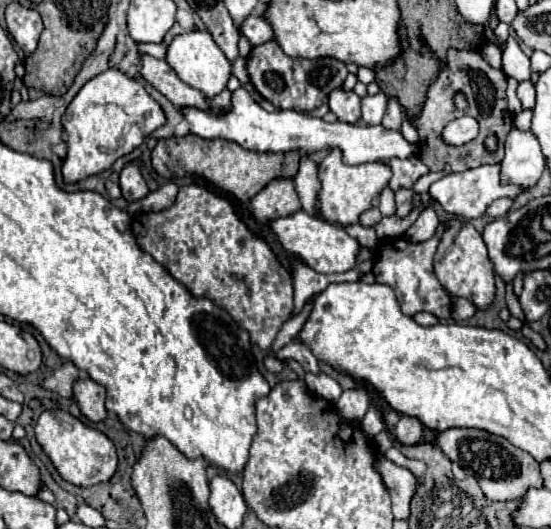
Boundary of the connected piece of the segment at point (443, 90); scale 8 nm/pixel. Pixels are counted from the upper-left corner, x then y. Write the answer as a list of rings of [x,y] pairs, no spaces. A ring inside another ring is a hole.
[[[457,49],[455,53],[449,53],[449,63],[441,69],[439,77],[429,85],[427,95],[425,95],[425,103],[421,107],[421,111],[417,115],[411,115],[409,121],[411,125],[417,129],[419,133],[419,159],[431,169],[431,171],[441,171],[445,165],[449,165],[454,173],[467,171],[467,169],[477,168],[485,164],[501,163],[505,155],[504,143],[509,129],[513,127],[513,115],[507,109],[507,77],[501,69],[491,67],[483,55],[479,51],[467,51],[467,49]],[[455,91],[465,91],[467,99],[469,99],[469,109],[467,111],[457,111],[453,107],[453,93]],[[461,115],[471,115],[479,121],[479,135],[475,137],[475,141],[471,141],[469,145],[463,147],[451,147],[445,145],[441,141],[441,131],[443,127]],[[495,135],[499,145],[497,151],[489,153],[485,149],[485,139]]]

